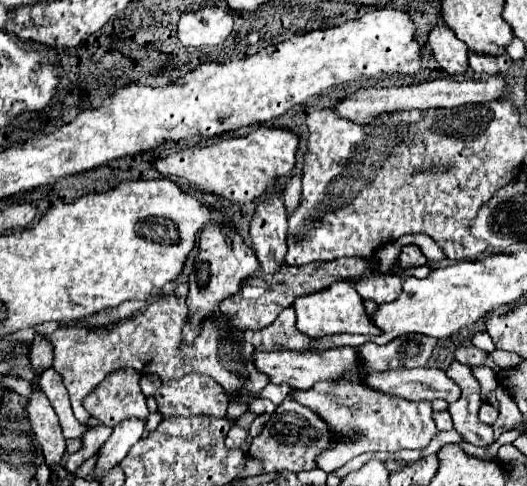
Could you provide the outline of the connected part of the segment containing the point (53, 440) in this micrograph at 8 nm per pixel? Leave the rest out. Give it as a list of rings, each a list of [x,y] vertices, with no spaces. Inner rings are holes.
[[[38,378],[34,380],[34,394],[32,398],[28,400],[28,420],[30,420],[30,426],[42,446],[42,452],[44,452],[44,458],[46,458],[46,464],[50,466],[56,466],[64,452],[66,452],[66,440],[62,436],[62,428],[58,424],[58,416],[54,412],[54,408],[50,406],[48,398],[46,396],[40,396],[40,388],[38,388]]]

